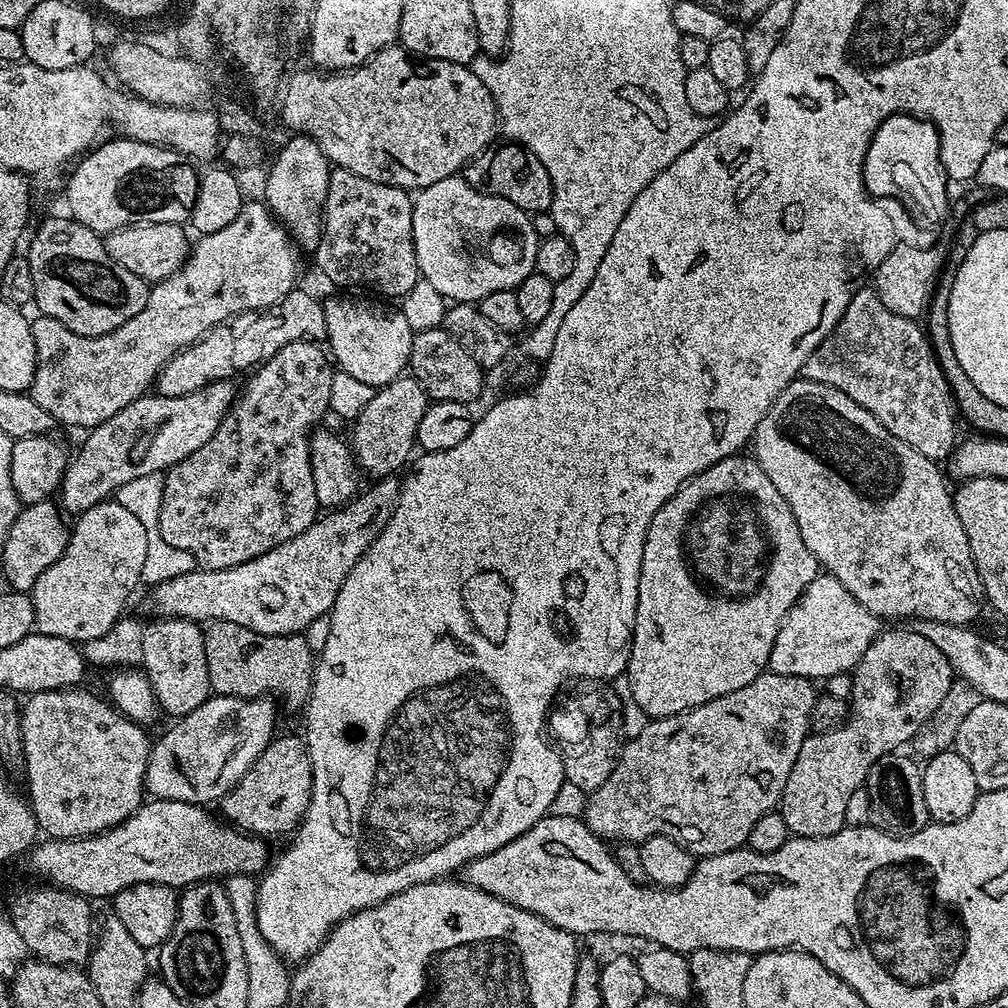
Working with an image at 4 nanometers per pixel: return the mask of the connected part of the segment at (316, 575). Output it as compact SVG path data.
M396 474L377 479L373 488L365 487L343 508L325 511L310 527L302 530L302 534L274 546L274 550L250 562L242 562L242 566L230 566L226 570L197 570L161 584L152 584L148 592L151 615L156 618L177 616L197 622L238 622L238 626L246 626L246 630L277 638L303 633L308 630L304 628L310 627L315 620L323 621L331 613L338 590L342 590L342 582L346 582L346 574L354 570L354 562L366 554L374 538L378 538L386 522L390 522L400 497L401 483L401 477Z

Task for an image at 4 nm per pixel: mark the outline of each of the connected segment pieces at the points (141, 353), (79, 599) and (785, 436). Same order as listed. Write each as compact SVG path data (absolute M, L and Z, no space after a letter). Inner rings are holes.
M263 202L245 203L244 209L223 230L200 236L191 245L184 265L170 278L155 281L148 293L146 306L130 322L110 330L101 336L74 334L62 322L49 316L37 315L32 320L32 333L36 347L36 369L30 394L46 414L50 414L57 425L69 424L72 428L91 430L106 418L114 418L122 406L130 406L139 396L145 395L153 387L156 377L183 348L189 348L195 340L200 340L212 328L227 325L233 317L243 312L258 311L274 307L284 296L297 287L296 252L294 243L283 224L272 215Z
M115 498L100 501L75 517L68 545L54 566L42 570L30 593L34 602L35 631L54 638L83 642L102 638L125 615L128 599L145 575L146 526Z
M797 378L784 388L784 393L776 397L775 402L770 406L770 410L762 418L762 422L756 427L754 437L754 445L756 444L756 452L754 458L760 463L760 469L766 474L766 478L770 478L770 482L774 482L774 486L778 486L778 494L782 494L782 498L786 498L786 502L790 506L790 510L794 514L794 518L798 522L798 530L802 534L802 542L806 542L806 550L810 550L814 554L817 565L827 575L838 578L838 582L842 582L842 586L846 586L846 590L850 590L850 594L854 594L854 598L858 598L858 602L862 602L862 606L866 606L866 610L870 610L875 616L887 618L887 616L897 616L897 621L904 622L909 618L914 619L933 619L934 622L944 622L961 625L971 625L976 615L980 612L980 607L985 607L984 587L978 578L978 570L974 566L974 558L970 554L970 542L966 538L966 530L962 530L962 521L958 519L956 507L952 504L953 493L948 492L948 484L944 481L945 473L942 471L941 465L935 460L926 458L926 454L918 454L918 450L914 450L914 446L906 446L906 442L902 442L902 438L894 438L894 434L890 434L890 430L886 430L886 426L882 426L878 422L878 418L874 418L874 414L870 414L870 410L862 410L862 406L858 406L858 402L854 402L854 398L850 398L846 394L842 394L842 390L834 390L834 386L826 386L822 382L814 382Z

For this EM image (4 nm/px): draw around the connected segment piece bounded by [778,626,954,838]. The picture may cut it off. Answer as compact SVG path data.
M904 626L896 627L900 628L881 631L857 662L852 672L852 694L847 720L828 732L813 731L802 742L802 750L798 750L798 762L794 762L790 778L786 778L786 790L782 790L778 805L792 836L826 838L845 828L846 802L854 790L865 787L870 766L874 766L874 762L878 762L878 758L887 752L903 749L914 738L919 727L938 709L942 698L950 690L954 673L946 654L938 650L930 638L914 634Z

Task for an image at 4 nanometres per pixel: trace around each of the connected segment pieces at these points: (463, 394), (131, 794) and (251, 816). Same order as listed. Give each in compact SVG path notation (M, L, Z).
M441 326L422 330L412 338L412 352L408 356L411 375L424 387L429 401L453 400L468 404L484 388L485 369L464 349L447 328Z
M83 687L59 688L49 692L31 693L23 701L22 711L20 714L20 729L22 730L22 742L24 743L24 766L23 775L28 775L28 792L27 799L32 806L32 813L36 815L36 827L45 837L53 840L71 840L78 836L96 836L100 832L106 832L108 829L118 826L134 810L138 810L146 796L144 786L144 768L148 764L148 754L150 751L150 739L143 727L136 721L123 716L103 695L95 696L92 692L83 692Z
M277 735L273 738L254 766L250 766L250 770L246 770L246 774L242 774L239 782L219 801L219 811L229 824L261 838L276 836L279 832L291 833L299 828L312 797L312 763L307 743L296 736Z

